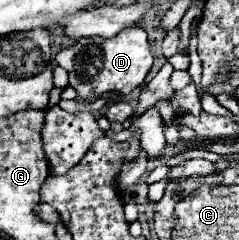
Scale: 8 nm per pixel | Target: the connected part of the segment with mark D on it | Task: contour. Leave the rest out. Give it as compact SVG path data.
M125 27L111 39L103 37L81 39L73 47L59 51L55 61L63 69L67 69L69 85L77 91L81 99L97 99L111 91L127 95L135 87L143 85L153 65L153 55L151 45L147 41L147 33L141 27Z

